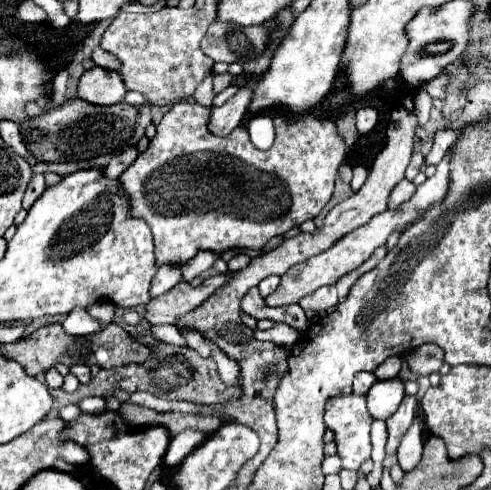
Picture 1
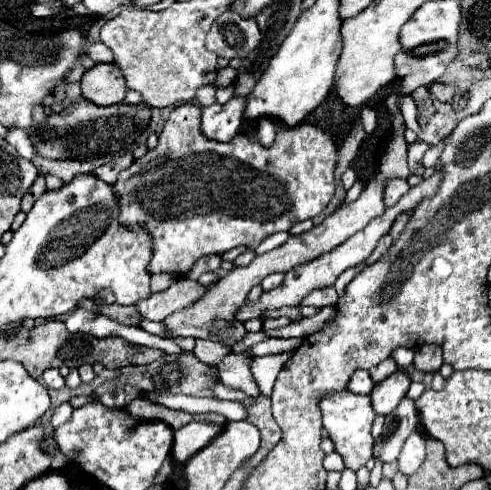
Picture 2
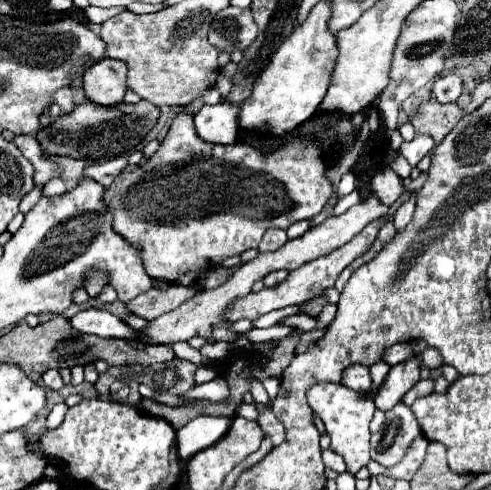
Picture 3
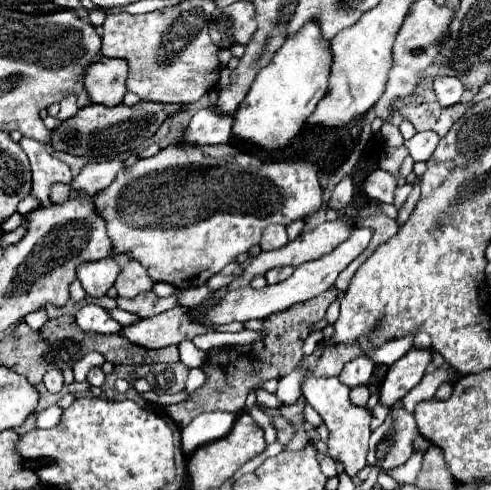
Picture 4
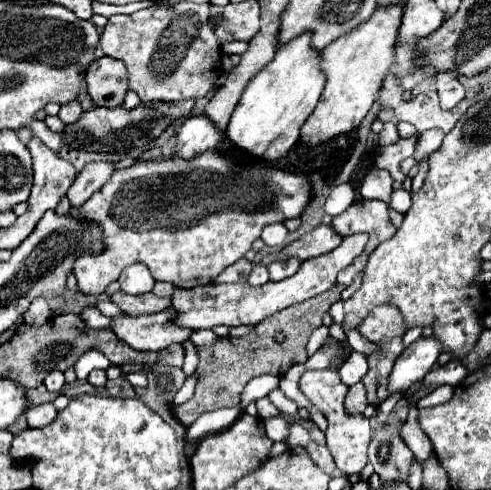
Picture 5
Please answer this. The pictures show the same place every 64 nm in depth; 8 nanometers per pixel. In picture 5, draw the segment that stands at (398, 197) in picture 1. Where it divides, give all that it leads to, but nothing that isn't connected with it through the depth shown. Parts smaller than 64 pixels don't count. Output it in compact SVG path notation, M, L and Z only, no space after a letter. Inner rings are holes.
M374 168L370 170L370 174L364 178L362 186L360 186L360 194L362 198L368 198L368 200L382 200L382 202L390 202L390 196L392 196L392 176L388 174L388 170L380 170L380 168Z

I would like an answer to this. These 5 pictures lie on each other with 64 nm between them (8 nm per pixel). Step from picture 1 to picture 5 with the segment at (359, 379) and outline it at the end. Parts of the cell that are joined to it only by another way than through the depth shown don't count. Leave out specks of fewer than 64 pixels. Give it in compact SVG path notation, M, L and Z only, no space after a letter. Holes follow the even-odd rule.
M352 352L352 358L348 358L338 370L340 380L346 386L354 386L356 382L360 382L366 376L366 372L368 372L368 358L358 352Z

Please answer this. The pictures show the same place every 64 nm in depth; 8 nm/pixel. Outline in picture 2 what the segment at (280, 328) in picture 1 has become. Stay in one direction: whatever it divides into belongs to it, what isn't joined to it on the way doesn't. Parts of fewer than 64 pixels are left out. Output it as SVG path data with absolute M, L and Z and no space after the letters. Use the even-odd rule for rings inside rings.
M264 330L248 332L248 334L246 334L246 338L244 338L238 346L234 346L234 352L242 352L244 348L250 348L250 346L254 346L254 344L262 342L262 340L268 340L268 338L270 338L270 336L268 336L268 334L264 334Z

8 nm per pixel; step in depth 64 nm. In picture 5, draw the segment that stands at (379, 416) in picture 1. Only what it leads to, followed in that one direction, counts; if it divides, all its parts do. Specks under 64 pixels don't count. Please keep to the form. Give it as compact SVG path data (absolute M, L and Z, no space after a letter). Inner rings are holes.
M434 336L418 338L416 342L412 342L394 362L394 368L388 376L388 392L406 394L412 384L420 382L430 372L438 354L440 344L436 344Z

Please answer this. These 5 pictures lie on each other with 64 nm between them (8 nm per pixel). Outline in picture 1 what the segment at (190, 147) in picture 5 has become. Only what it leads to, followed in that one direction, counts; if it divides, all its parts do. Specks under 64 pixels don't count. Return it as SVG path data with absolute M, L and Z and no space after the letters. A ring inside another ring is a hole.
M240 88L224 106L212 108L210 132L218 136L228 136L236 126L242 124L248 106L252 102L252 88Z

